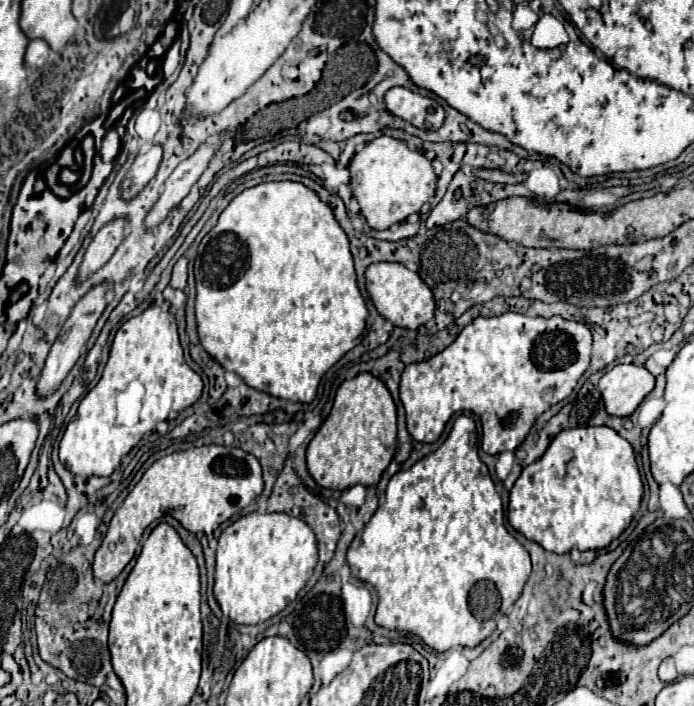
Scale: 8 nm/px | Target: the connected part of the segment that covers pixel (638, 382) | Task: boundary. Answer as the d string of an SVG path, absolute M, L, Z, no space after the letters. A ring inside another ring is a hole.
M633 363L615 365L597 385L607 413L615 417L629 417L653 387L655 377L645 367Z

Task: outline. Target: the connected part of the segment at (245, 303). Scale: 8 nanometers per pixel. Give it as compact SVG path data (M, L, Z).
M279 181L279 183L261 183L257 187L245 189L239 193L227 209L221 213L217 225L207 233L197 249L197 259L195 259L195 283L197 283L197 301L195 301L195 313L197 313L197 331L199 331L199 341L203 349L225 367L225 371L237 373L249 387L269 393L279 399L287 401L297 401L297 403L311 403L321 377L325 375L327 369L331 369L347 351L351 351L365 335L367 331L367 319L369 311L367 305L359 293L357 279L355 279L355 269L353 269L353 257L349 251L349 239L345 231L341 231L341 225L337 223L331 207L319 199L315 191L305 187L303 183L295 181Z

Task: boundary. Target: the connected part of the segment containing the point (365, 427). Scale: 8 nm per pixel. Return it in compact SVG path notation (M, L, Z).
M359 373L355 379L343 381L341 387L337 389L337 397L329 417L325 419L325 423L321 425L321 429L315 433L315 437L307 447L307 467L311 477L321 487L327 487L327 489L343 491L357 483L369 487L379 483L395 451L397 451L397 407L393 403L393 397L379 377L371 373Z

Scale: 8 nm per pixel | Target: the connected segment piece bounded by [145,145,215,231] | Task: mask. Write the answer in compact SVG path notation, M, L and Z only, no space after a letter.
M201 145L195 155L191 155L189 159L185 159L185 161L179 163L179 167L165 181L161 197L151 207L151 211L147 213L147 217L145 217L145 229L151 231L151 229L159 227L167 219L167 215L171 213L171 209L177 207L183 201L183 197L191 191L191 187L197 183L197 179L207 169L207 165L209 165L209 161L211 161L213 155L215 155L213 147Z

